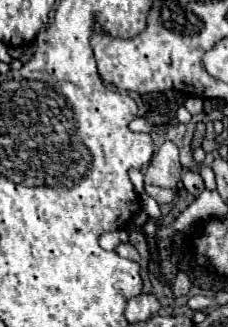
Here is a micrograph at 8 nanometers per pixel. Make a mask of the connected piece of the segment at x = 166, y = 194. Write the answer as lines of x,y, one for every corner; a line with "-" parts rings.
178,181
176,187
172,187
172,189
162,189
162,187
156,187
156,185
146,185
148,195
152,195
158,203
172,203
172,199
176,197
176,193
180,189
182,189
182,181

